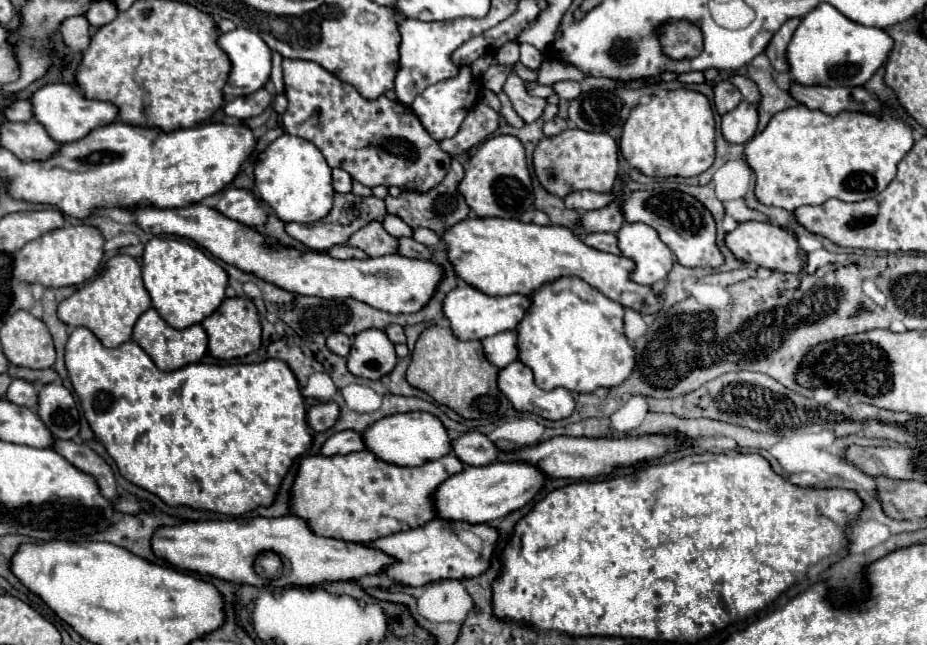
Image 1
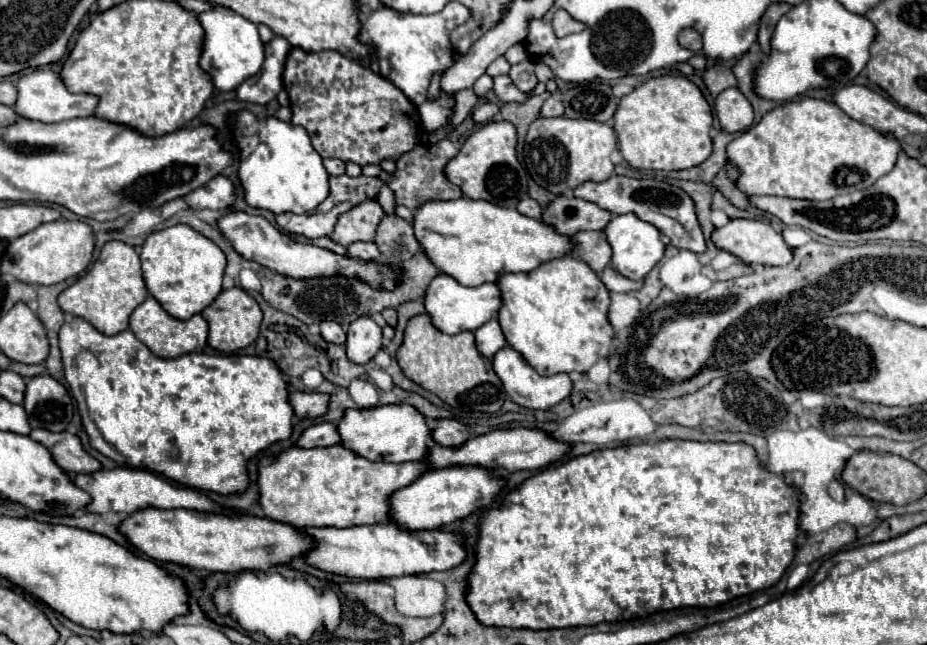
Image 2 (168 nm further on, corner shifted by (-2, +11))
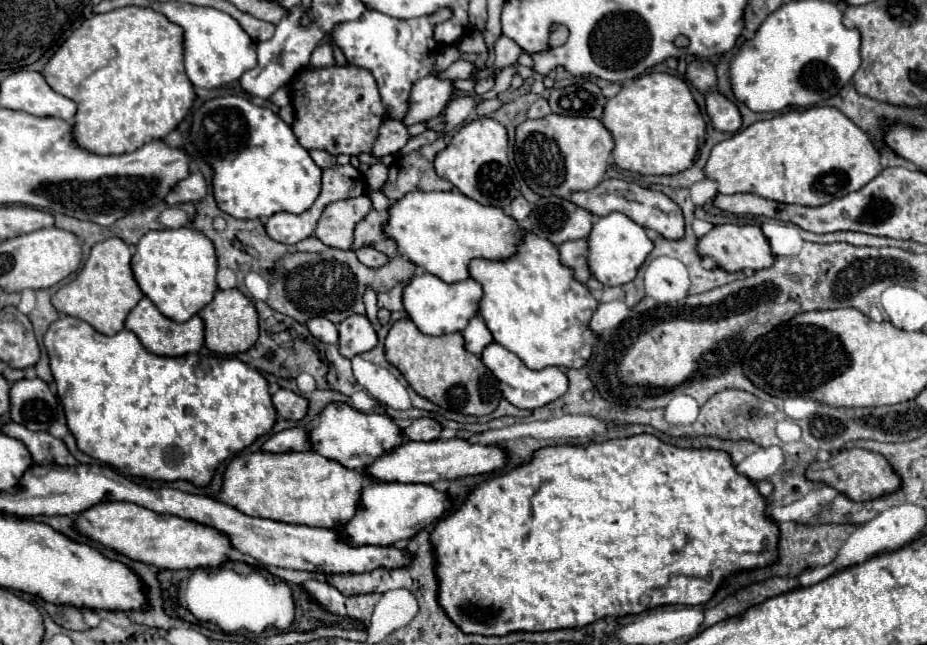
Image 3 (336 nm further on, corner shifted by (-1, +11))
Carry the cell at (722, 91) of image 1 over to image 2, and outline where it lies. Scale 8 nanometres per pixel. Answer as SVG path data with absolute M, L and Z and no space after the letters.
M718 64L708 66L702 74L702 80L704 80L708 92L712 94L712 98L716 98L722 90L736 86L736 78L734 78L732 70L726 66L718 66Z

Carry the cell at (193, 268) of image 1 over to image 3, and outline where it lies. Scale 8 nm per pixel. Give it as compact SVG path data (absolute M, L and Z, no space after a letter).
M195 228L175 230L151 230L147 232L131 258L135 280L143 294L157 304L163 316L185 322L195 316L205 304L213 300L217 292L217 252L215 244Z

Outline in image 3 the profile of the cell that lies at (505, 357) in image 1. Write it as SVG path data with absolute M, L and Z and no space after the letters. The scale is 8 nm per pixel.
M475 316L467 324L467 328L463 330L463 336L465 336L465 348L469 348L469 352L473 352L477 356L493 342L493 336L481 316Z

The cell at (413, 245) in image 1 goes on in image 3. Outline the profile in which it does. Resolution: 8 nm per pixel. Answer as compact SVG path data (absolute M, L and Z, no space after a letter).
M379 210L369 212L369 216L355 228L355 242L353 242L351 250L357 250L357 248L369 244L369 246L377 248L379 252L387 254L389 258L395 258L397 256L397 242L385 234L387 222L389 222L387 212L379 212Z

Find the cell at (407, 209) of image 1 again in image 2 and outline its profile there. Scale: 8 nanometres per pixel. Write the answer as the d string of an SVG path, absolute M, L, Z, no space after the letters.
M444 138L436 144L416 144L414 150L406 152L398 158L396 170L392 174L382 172L380 180L394 190L396 202L404 204L410 210L414 210L420 204L430 202L430 200L456 200L456 198L462 196L462 190L456 184L450 184L450 180L446 180L446 176L442 172L446 162L450 158L454 158L456 154L458 154L458 150L448 138Z

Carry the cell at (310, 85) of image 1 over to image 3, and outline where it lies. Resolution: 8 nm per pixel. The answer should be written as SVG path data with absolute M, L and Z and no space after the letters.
M333 64L327 68L303 68L289 82L289 96L295 114L293 134L307 150L325 150L333 156L371 152L379 128L387 120L387 108L381 100L377 82L367 68L353 64Z

